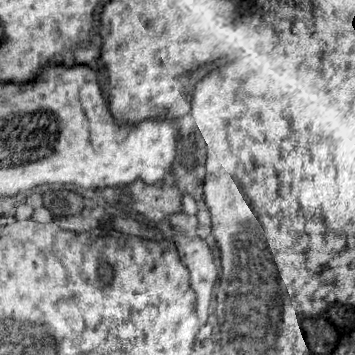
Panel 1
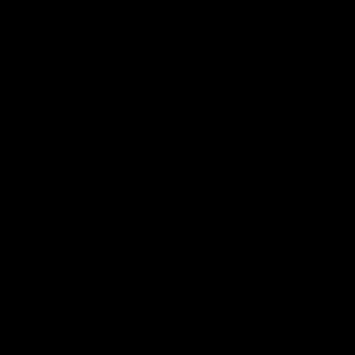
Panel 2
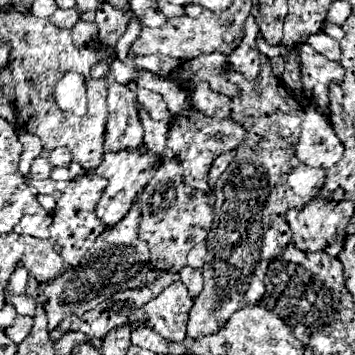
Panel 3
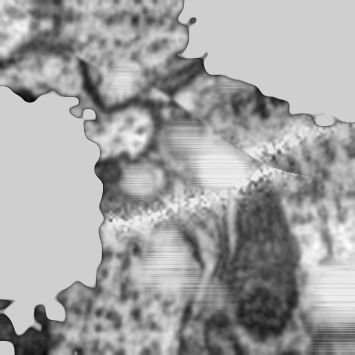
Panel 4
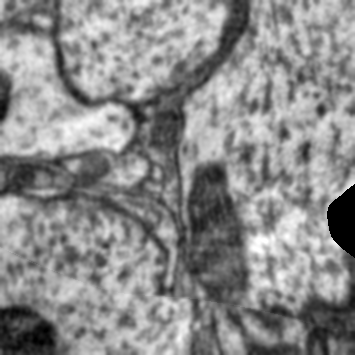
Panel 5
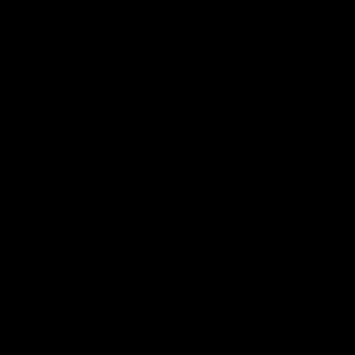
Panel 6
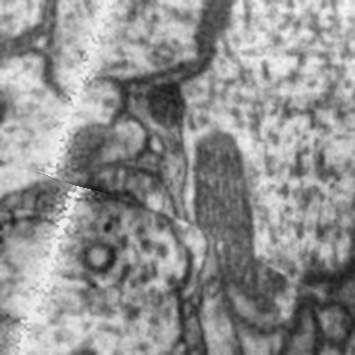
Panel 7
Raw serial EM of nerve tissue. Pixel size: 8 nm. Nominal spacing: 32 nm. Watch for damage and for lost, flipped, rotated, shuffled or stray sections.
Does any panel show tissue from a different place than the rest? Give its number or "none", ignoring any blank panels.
3

